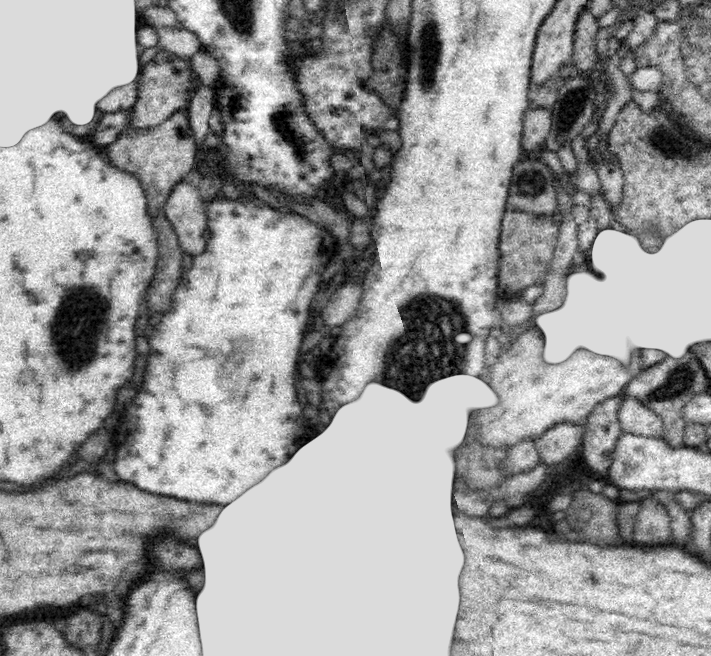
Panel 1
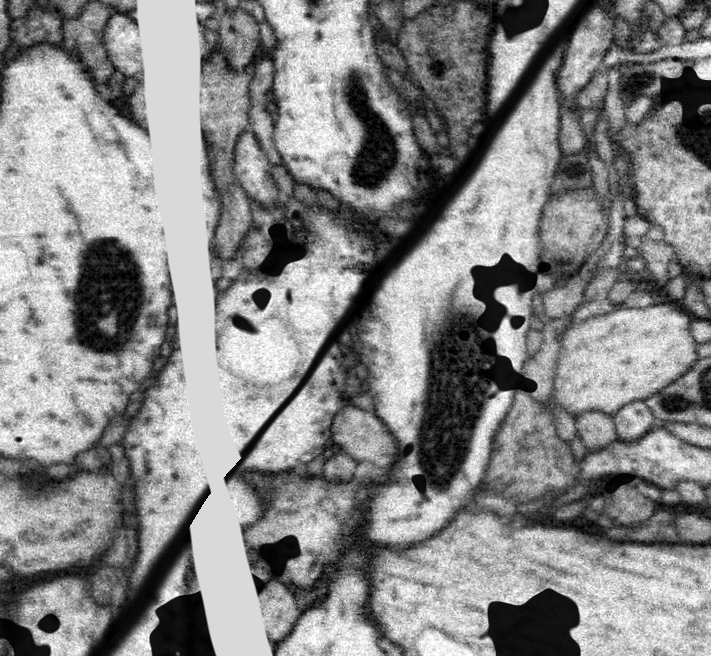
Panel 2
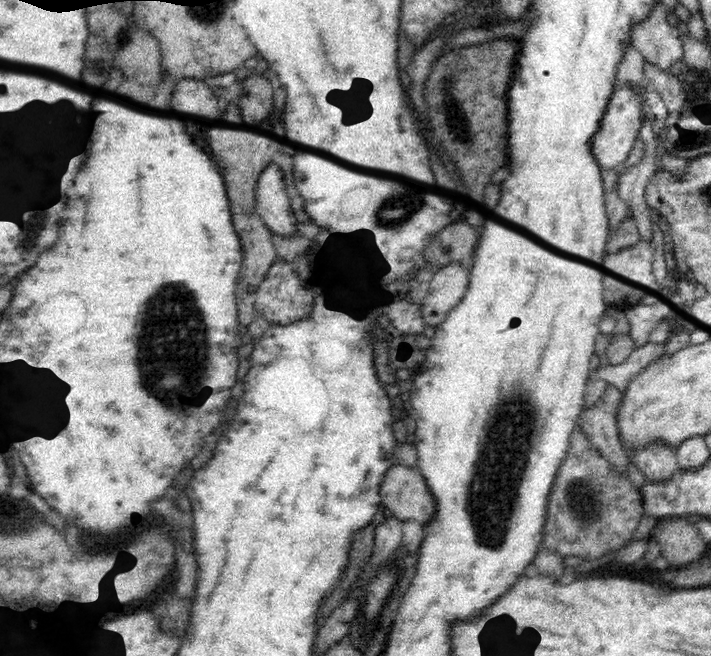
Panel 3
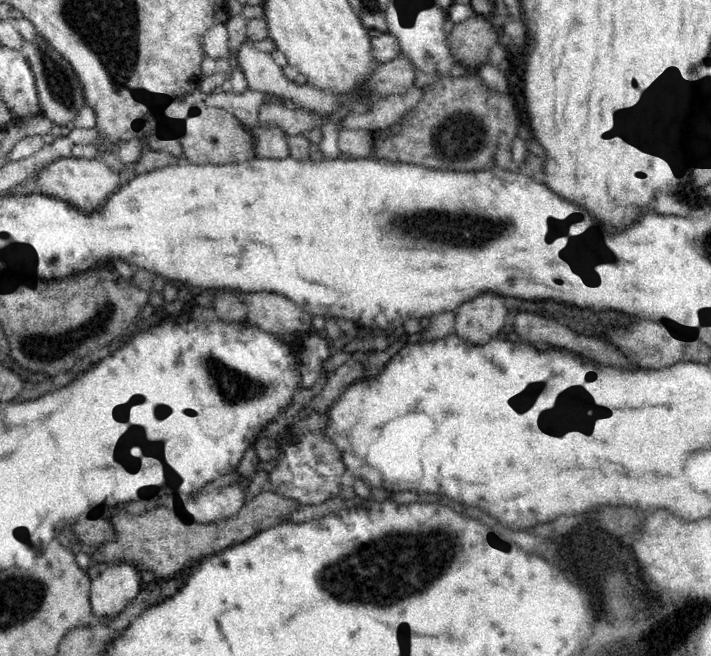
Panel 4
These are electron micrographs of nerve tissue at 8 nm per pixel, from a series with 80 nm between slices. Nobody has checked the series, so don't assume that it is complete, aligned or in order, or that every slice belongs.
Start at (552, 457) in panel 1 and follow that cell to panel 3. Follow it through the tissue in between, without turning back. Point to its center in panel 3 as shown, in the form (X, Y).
(658, 462)

